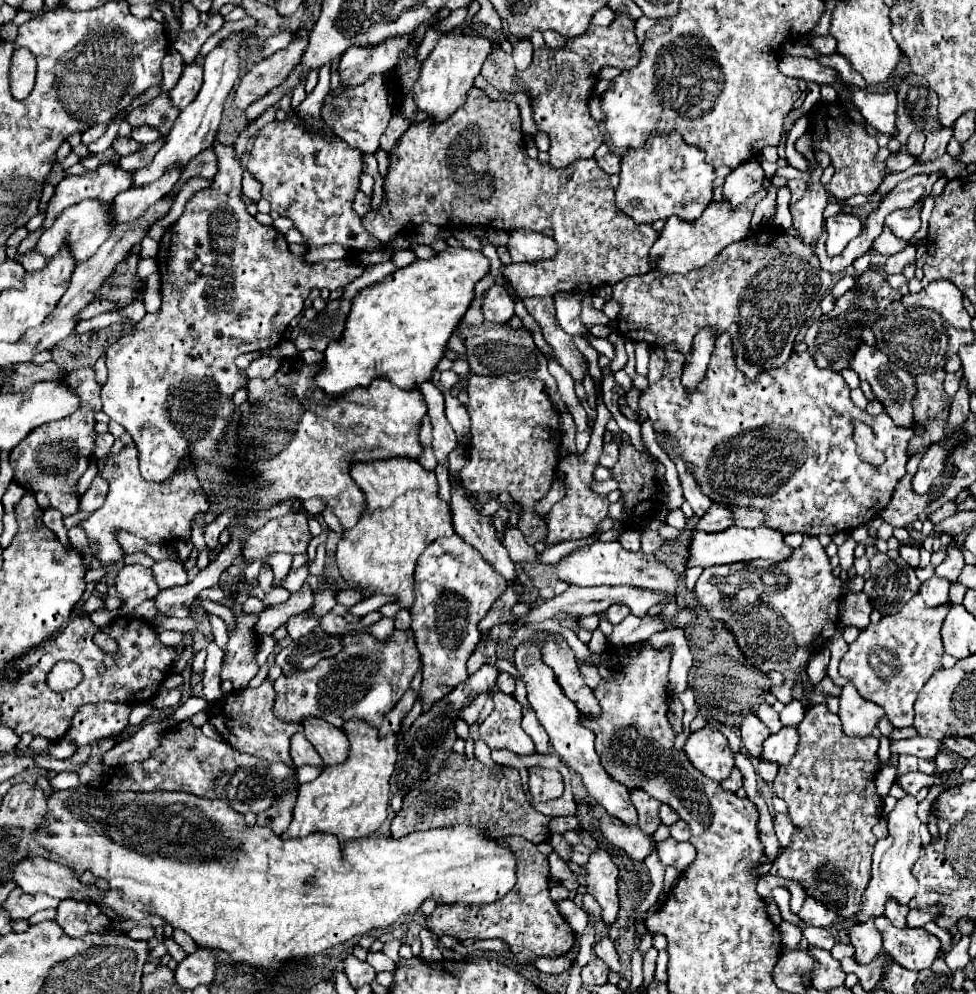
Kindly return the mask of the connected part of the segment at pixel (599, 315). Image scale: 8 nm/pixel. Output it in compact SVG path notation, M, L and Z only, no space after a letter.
M589 292L581 293L582 308L581 308L581 320L587 328L591 328L594 325L608 325L610 319L601 311L597 310L592 305L593 294Z

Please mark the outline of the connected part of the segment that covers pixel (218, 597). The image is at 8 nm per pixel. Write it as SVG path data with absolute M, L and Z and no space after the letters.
M213 585L213 587L205 589L203 593L199 593L199 597L201 597L201 599L211 599L211 601L215 601L215 603L219 603L219 601L225 601L225 599L227 599L227 595L223 593L223 589L221 589L219 585Z

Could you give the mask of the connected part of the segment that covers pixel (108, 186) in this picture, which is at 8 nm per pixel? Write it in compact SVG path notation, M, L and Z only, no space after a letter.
M113 161L99 165L95 171L85 171L79 177L65 177L55 187L55 195L49 201L43 227L49 229L63 209L83 199L99 199L101 203L113 203L113 197L121 191L127 191L131 185L133 173L123 171Z

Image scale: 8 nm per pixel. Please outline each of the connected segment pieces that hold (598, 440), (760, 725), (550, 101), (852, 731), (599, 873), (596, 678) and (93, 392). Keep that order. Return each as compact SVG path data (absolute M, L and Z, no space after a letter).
M597 395L599 403L597 403L597 421L593 425L591 431L591 441L589 447L585 451L585 455L569 455L567 459L563 459L563 463L559 465L559 471L563 471L565 475L565 487L567 487L567 495L553 505L551 509L551 519L549 519L549 539L547 539L547 547L553 547L557 541L565 541L565 539L583 539L587 535L593 535L593 531L597 529L597 523L601 523L607 517L607 509L609 509L609 501L605 495L597 495L591 491L591 483L593 483L593 469L597 465L597 459L601 455L603 449L603 431L605 431L605 423L611 419L611 413L607 411L607 407L603 405L603 395Z
M747 715L741 723L741 741L751 757L761 759L763 753L763 741L771 735L771 731L765 727L765 723L757 715Z
M617 15L609 27L589 27L579 39L567 39L561 49L549 49L543 45L533 53L533 61L525 71L517 71L511 55L501 47L495 47L485 59L481 75L499 93L525 93L529 97L537 129L551 139L549 163L555 169L563 169L579 159L593 159L597 147L605 141L599 123L589 115L589 99L599 71L607 65L633 69L639 59L641 53L635 39L635 23L625 15Z
M853 683L843 687L839 697L839 719L845 735L849 737L867 737L877 727L879 717L883 717L883 709L863 697L859 697Z
M597 849L597 851L591 853L585 869L589 871L587 893L591 893L597 899L597 903L603 909L601 919L607 927L611 927L615 923L617 911L619 911L619 897L617 897L619 869L611 861L609 853L603 851L603 849Z
M579 665L579 671L581 671L587 687L591 687L591 689L595 689L597 683L601 681L601 675L599 675L597 667L593 667L593 665Z
M75 371L75 375L67 375L65 383L81 397L79 409L67 419L41 425L27 435L13 451L11 451L11 467L15 471L15 483L19 483L27 491L43 491L47 493L51 507L59 509L63 517L75 515L79 511L79 501L75 497L75 485L81 475L89 467L89 457L95 445L95 413L101 409L101 387L95 381L95 373L91 371Z

